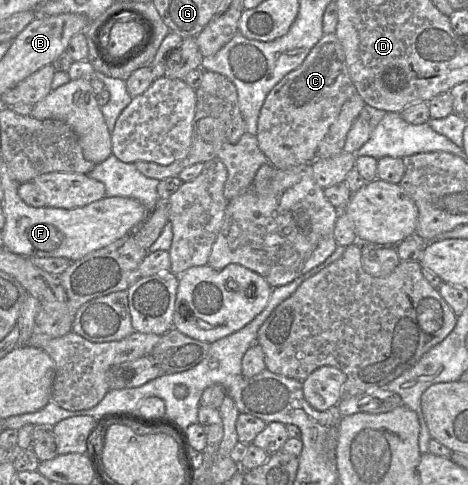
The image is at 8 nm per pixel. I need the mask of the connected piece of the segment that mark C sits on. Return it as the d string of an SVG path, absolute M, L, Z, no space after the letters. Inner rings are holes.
M335 33L324 34L303 63L285 75L268 93L258 118L258 146L275 169L312 163L321 141L343 104L357 92Z

